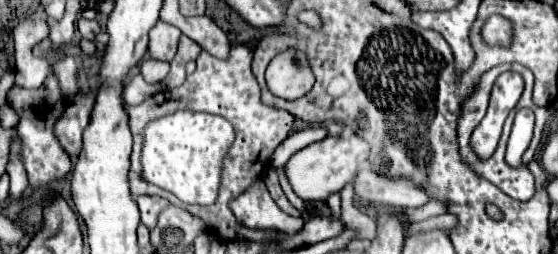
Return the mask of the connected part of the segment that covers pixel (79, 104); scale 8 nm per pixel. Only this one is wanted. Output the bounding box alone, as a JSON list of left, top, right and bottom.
[54,92,94,156]

